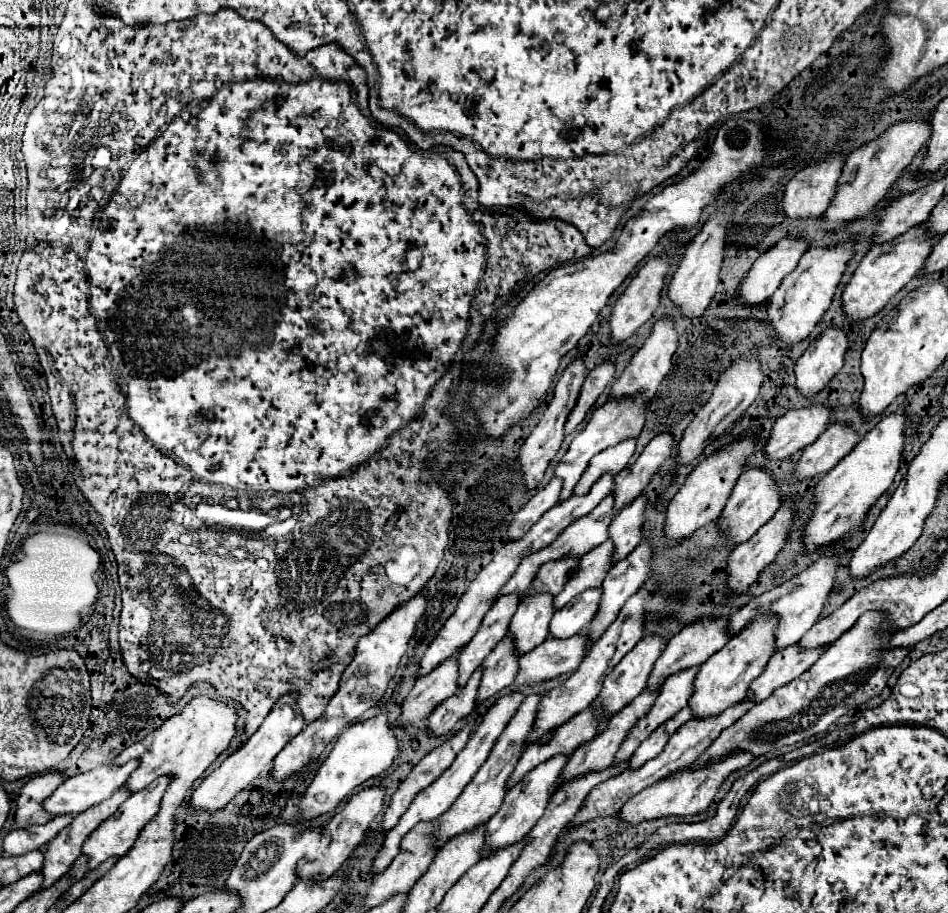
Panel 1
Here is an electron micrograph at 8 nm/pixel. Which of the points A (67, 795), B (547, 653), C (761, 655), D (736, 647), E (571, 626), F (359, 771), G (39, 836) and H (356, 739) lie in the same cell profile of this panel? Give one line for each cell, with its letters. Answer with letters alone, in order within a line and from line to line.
A
B
C D
E
F H
G

